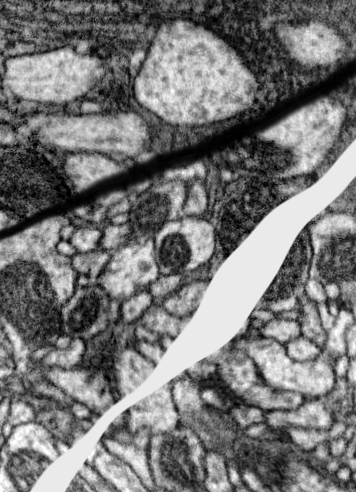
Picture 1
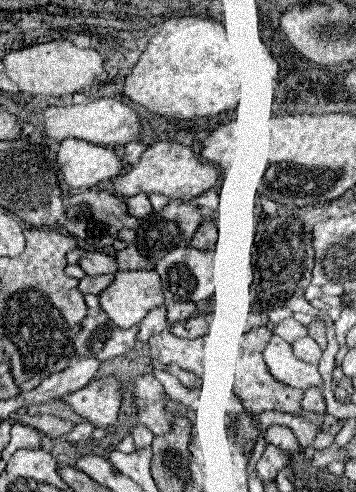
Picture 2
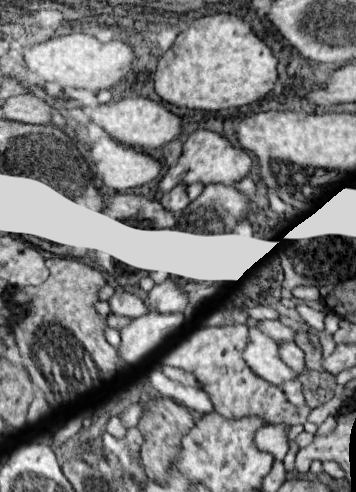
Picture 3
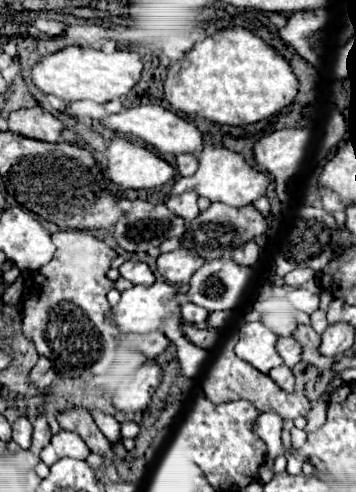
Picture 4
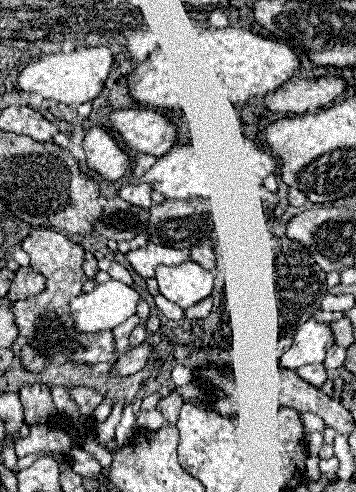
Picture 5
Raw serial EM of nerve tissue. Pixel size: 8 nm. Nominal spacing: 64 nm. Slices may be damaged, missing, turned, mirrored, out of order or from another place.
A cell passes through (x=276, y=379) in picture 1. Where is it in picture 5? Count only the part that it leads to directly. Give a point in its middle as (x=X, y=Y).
(x=312, y=341)

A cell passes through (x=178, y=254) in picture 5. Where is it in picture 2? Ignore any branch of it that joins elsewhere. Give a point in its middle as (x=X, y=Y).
(x=132, y=258)

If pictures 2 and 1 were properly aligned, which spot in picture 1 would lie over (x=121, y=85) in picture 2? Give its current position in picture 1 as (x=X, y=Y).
(x=132, y=89)

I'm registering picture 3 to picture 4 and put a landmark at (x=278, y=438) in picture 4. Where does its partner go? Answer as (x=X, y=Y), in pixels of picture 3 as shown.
(x=289, y=444)

